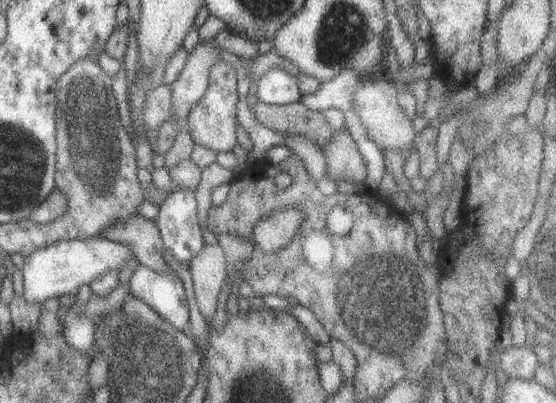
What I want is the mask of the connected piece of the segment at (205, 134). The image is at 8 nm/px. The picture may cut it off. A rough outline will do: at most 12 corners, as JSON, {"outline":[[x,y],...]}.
{"outline":[[215,63],[185,129],[216,153],[236,144],[236,72]]}

